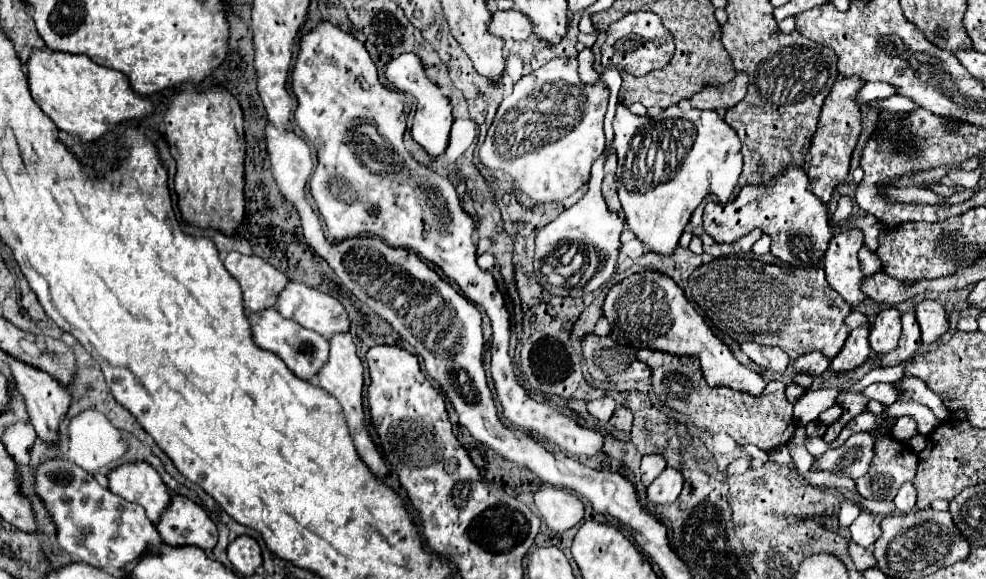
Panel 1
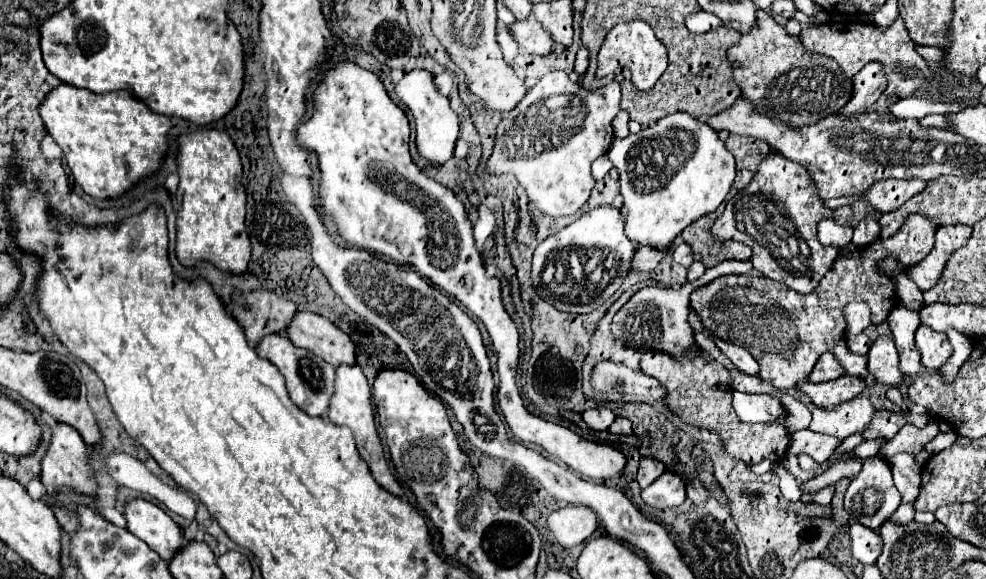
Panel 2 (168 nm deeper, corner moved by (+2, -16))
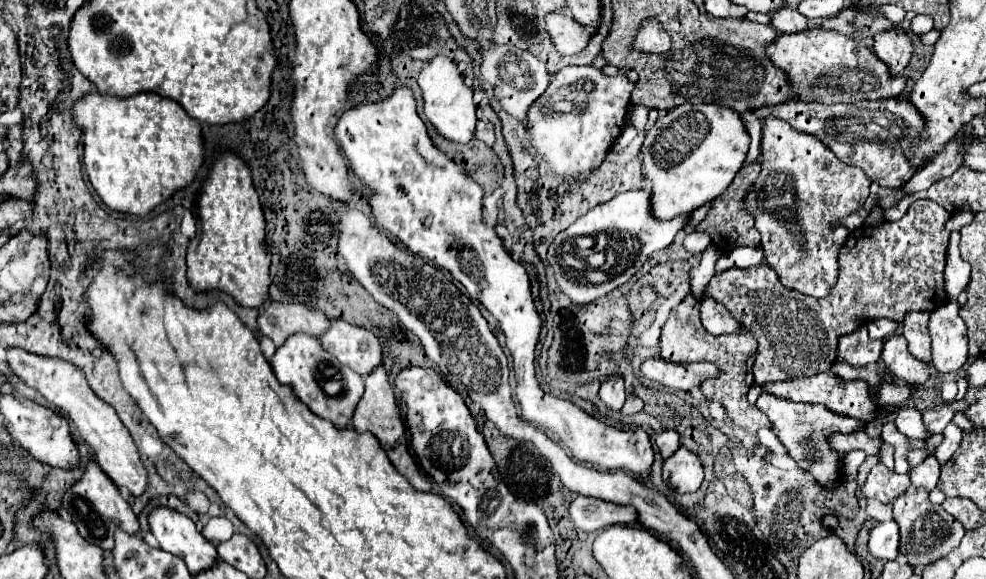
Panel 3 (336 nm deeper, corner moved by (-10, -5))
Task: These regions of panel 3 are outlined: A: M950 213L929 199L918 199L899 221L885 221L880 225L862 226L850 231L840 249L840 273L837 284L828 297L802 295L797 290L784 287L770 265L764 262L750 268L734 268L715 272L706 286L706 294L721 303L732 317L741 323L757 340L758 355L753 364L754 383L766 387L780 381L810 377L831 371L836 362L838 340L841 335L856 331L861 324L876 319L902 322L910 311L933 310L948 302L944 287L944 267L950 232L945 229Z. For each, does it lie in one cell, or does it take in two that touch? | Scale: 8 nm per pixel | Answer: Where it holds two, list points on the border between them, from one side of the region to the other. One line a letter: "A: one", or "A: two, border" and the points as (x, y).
A: one

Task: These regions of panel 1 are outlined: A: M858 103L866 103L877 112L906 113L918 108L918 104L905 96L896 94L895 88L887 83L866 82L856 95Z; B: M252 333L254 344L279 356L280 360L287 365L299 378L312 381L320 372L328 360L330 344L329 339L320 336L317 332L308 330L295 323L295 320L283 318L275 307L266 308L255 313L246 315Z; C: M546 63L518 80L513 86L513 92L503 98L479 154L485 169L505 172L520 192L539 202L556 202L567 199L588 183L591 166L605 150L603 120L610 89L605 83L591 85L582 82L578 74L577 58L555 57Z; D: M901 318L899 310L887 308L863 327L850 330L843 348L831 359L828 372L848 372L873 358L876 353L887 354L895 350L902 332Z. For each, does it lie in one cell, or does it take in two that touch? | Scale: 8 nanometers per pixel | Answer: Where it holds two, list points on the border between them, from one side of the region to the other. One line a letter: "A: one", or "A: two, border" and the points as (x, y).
A: two, border (895, 94), (892, 93), (867, 102)
B: one
C: one
D: two, border (870, 321), (867, 339), (873, 354)

